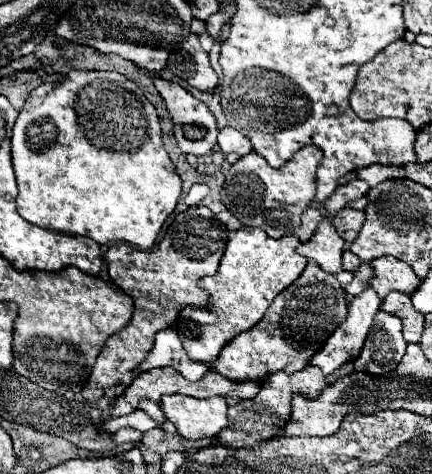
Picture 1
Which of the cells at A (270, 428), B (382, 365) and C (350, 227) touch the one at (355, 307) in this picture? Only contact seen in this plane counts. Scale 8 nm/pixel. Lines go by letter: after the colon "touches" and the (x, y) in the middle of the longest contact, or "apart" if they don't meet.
A: touches (318, 368)
B: touches (366, 336)
C: apart

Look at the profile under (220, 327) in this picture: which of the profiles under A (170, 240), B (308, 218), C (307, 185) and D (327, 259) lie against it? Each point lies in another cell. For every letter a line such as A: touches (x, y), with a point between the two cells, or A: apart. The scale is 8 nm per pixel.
A: touches (205, 288)
B: touches (297, 237)
C: touches (267, 232)
D: touches (300, 253)

